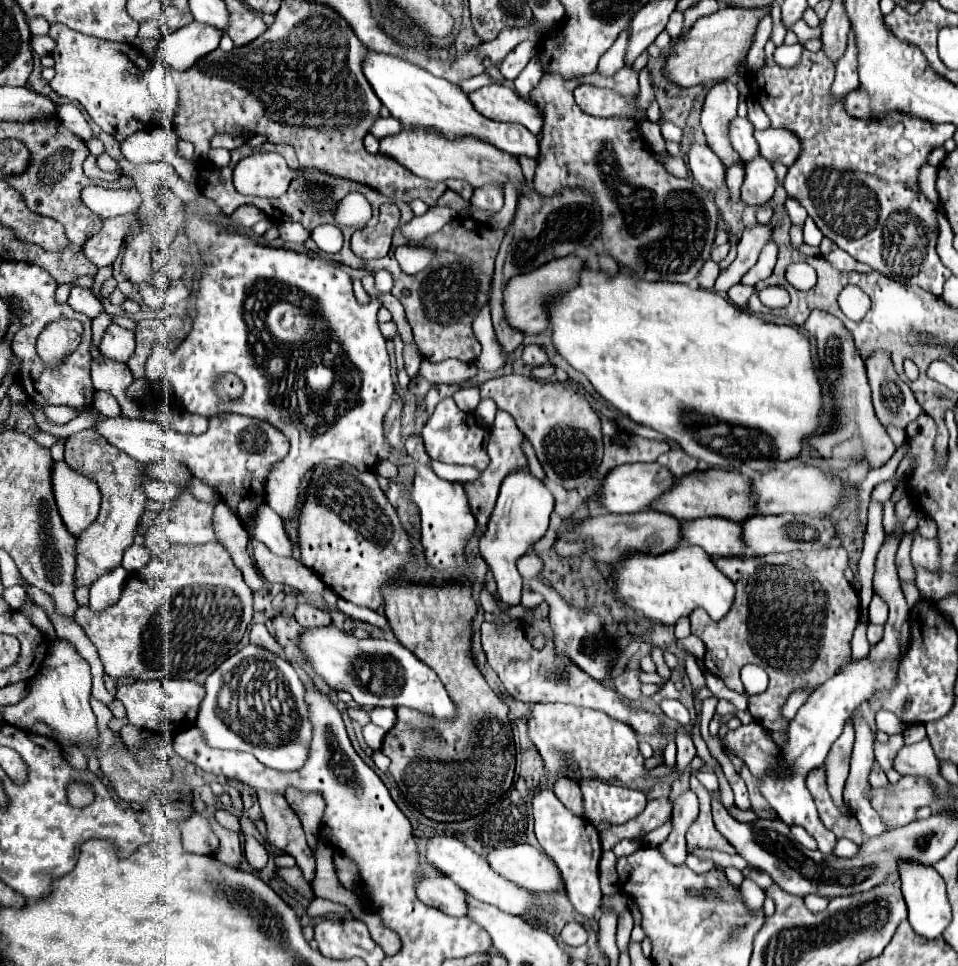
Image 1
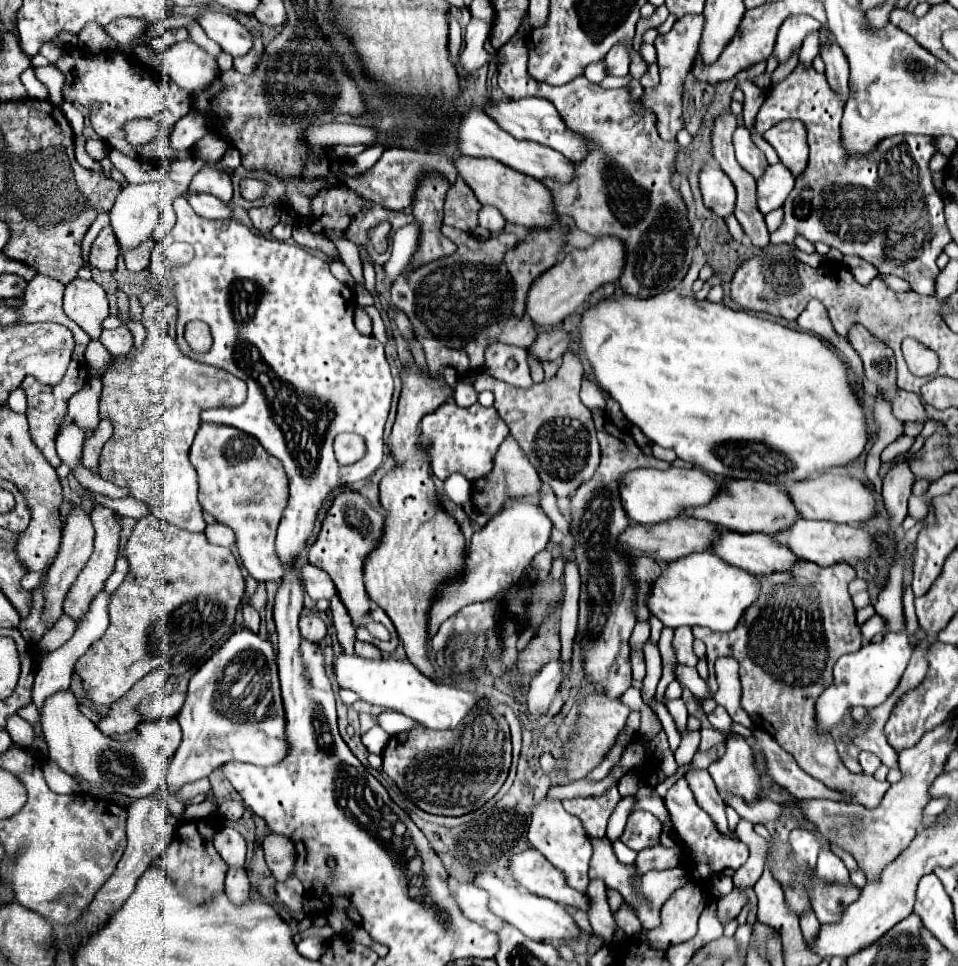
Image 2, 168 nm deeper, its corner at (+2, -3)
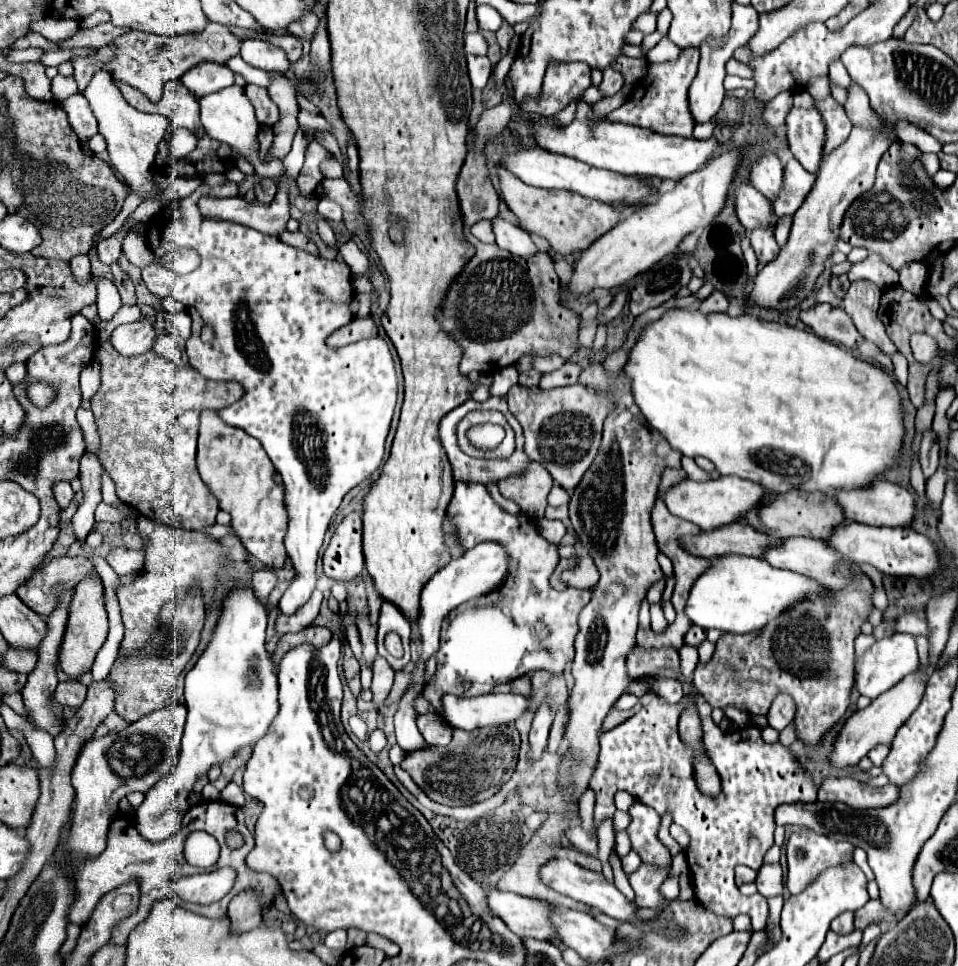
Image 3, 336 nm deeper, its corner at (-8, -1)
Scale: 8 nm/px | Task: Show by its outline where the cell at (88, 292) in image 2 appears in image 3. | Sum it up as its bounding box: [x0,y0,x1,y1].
[70,255,92,285]

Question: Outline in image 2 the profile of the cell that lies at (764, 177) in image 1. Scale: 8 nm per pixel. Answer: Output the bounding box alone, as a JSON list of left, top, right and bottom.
[758,163,794,215]

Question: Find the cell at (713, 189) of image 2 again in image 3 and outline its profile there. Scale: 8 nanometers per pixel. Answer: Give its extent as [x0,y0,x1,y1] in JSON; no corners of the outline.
[734,183,774,229]

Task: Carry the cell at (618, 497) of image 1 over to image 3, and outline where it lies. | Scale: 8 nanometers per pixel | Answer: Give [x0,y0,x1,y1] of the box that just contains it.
[660,475,766,529]

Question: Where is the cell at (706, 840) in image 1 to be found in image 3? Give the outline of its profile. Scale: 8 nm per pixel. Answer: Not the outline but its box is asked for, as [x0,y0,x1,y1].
[590,693,818,931]

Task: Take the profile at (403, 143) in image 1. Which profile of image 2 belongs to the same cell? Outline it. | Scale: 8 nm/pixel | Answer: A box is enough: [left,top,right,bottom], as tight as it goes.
[456,157,556,229]

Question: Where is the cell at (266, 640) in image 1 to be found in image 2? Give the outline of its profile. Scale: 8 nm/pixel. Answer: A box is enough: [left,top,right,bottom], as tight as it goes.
[242,603,260,633]

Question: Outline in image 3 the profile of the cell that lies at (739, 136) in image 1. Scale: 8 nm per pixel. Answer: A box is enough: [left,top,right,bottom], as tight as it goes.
[750,151,782,201]

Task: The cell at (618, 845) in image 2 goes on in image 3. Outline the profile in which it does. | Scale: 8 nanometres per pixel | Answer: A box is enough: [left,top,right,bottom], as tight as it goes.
[622,851,642,875]

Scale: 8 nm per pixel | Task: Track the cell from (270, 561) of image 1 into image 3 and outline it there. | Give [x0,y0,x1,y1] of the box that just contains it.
[198,411,288,569]

